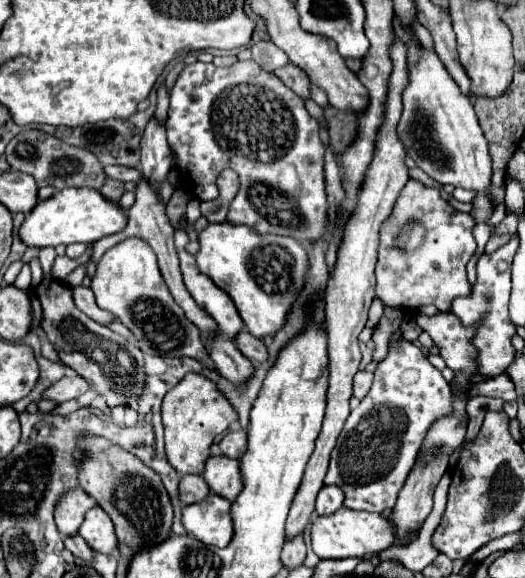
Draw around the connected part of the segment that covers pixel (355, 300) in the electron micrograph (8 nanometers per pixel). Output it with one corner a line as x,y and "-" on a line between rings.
394,33
394,41
390,45
390,59
392,59
394,67
392,67
392,73
390,73
390,79
388,79
388,93
386,93
386,103
384,103
384,121
378,127
376,151
374,151
374,157
372,157
372,161
366,169
366,175
364,175
364,181
362,181
364,185
360,185
358,203
356,203
354,211
350,213
350,217
346,221
342,245
338,249
338,259
336,259
334,269
330,271
326,293
324,293
324,331
328,335
328,395
326,395
328,403
326,403
324,425
322,425
322,431
316,439
316,449
314,449
314,453
312,453
308,465
306,465
302,483
298,487
298,493
296,493
294,503
290,507
290,513
288,513
286,539
302,533
304,527
308,525
308,521
314,513
316,495
324,485
322,481
324,481
326,471
328,471
330,453
336,445
336,439
338,439
346,419
348,419
348,413
350,413
348,399
352,397
352,377
358,373
358,365
360,365
358,335
366,325
368,307
370,307
370,303
376,295
374,293
374,287
376,287
374,265
376,265
376,259
378,259
380,225
392,213
396,197
400,195
406,181
410,179
408,167
404,163
406,151
404,151
404,145
402,145
400,135
398,135
398,123
400,123
400,115
402,115
402,93
408,85
408,73
410,73
408,71
408,47
396,33

